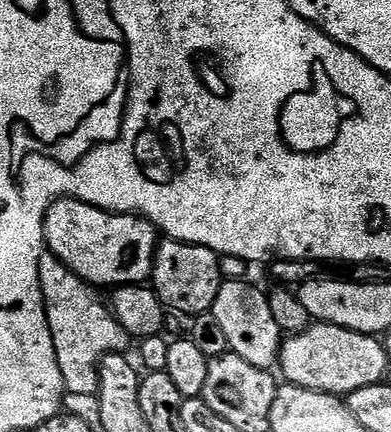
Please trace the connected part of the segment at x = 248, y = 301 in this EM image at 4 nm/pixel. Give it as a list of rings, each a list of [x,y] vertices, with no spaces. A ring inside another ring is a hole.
[[[223,281],[220,292],[214,301],[212,313],[228,336],[229,353],[256,364],[256,368],[270,370],[277,363],[278,352],[282,349],[284,335],[272,316],[272,308],[267,291],[257,290],[253,281]]]

